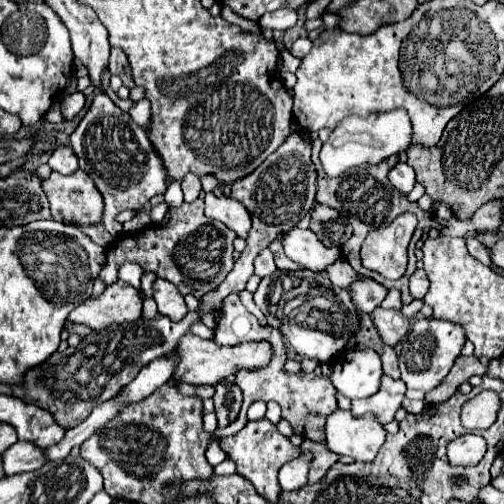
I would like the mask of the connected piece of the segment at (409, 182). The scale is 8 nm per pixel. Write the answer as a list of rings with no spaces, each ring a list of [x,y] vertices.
[[[398,163],[390,173],[388,173],[388,179],[390,183],[402,191],[404,195],[408,195],[412,191],[412,187],[416,185],[416,175],[414,175],[414,169],[408,165],[408,163]]]

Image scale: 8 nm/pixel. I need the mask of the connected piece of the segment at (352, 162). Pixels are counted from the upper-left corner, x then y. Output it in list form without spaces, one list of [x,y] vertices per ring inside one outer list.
[[[396,109],[396,111],[384,111],[384,113],[370,113],[368,117],[358,117],[350,115],[338,123],[328,141],[322,145],[320,151],[320,161],[328,177],[338,177],[350,167],[358,165],[376,165],[388,159],[390,155],[398,155],[410,147],[412,139],[412,123],[406,111]]]

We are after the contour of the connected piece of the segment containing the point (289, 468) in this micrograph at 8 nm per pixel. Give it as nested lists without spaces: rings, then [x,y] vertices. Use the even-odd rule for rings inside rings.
[[[302,453],[288,461],[278,472],[278,481],[283,491],[298,490],[307,484],[312,453]]]

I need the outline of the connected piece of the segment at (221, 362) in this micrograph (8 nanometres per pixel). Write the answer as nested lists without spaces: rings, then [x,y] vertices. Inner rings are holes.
[[[186,333],[180,341],[178,347],[174,349],[178,353],[178,363],[174,367],[172,377],[178,383],[190,383],[190,385],[216,385],[222,377],[234,377],[238,369],[254,369],[254,367],[264,367],[270,361],[272,349],[270,345],[264,343],[242,343],[238,347],[224,347],[218,345],[212,339],[200,339],[192,333]]]

